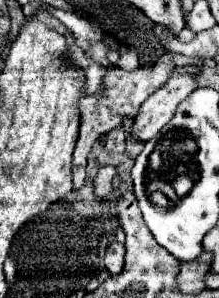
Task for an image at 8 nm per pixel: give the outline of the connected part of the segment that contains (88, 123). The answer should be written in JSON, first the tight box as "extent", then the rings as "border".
{"extent":[73,51,175,189],"border":[[[165,51],[155,65],[137,67],[137,69],[131,69],[131,71],[111,67],[109,73],[105,75],[107,79],[103,79],[103,91],[99,95],[83,95],[79,99],[81,121],[79,121],[79,139],[77,139],[77,147],[75,147],[75,153],[73,153],[73,189],[79,189],[85,183],[87,155],[89,155],[93,143],[97,139],[101,139],[105,129],[119,127],[123,123],[123,119],[135,119],[141,103],[151,93],[155,93],[163,83],[167,83],[169,73],[173,69],[175,69],[175,63],[173,63],[173,53],[171,51]]]}

